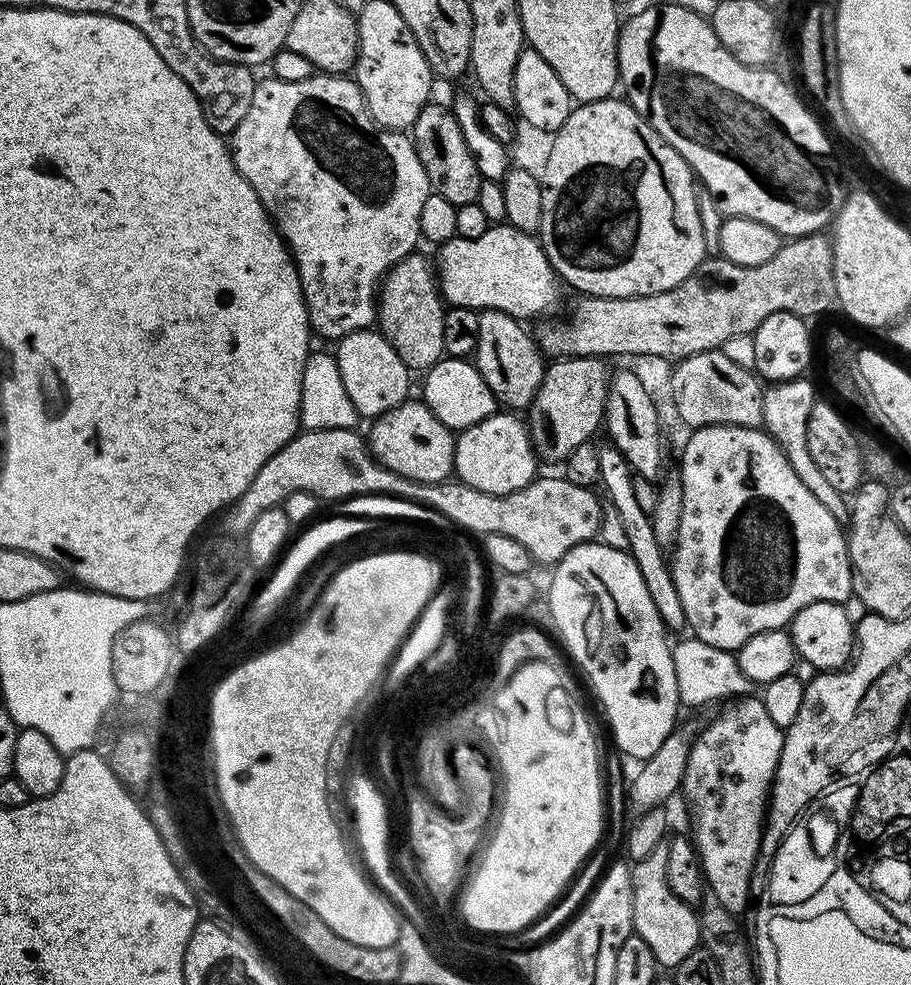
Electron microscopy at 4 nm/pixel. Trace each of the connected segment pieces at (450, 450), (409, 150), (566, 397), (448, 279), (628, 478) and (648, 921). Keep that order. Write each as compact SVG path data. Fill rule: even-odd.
M409 398L397 408L375 417L371 424L372 429L366 432L366 439L377 463L408 480L419 478L432 485L447 481L453 475L456 466L456 436L453 429L434 418L423 399Z
M313 74L298 82L286 82L275 78L261 79L254 90L254 98L250 102L250 110L246 110L246 118L238 122L230 137L230 151L236 169L250 182L254 194L262 202L262 206L272 217L276 231L292 253L296 262L296 272L300 276L300 285L304 295L304 305L308 307L308 322L313 333L325 336L331 342L338 342L351 332L363 332L371 329L378 320L378 289L385 274L399 260L413 255L416 243L421 243L420 219L422 205L430 194L430 185L426 178L426 170L422 170L422 162L418 158L416 148L412 145L411 135L400 130L381 128L380 123L370 114L368 104L355 79L344 74Z
M598 356L556 358L545 367L544 377L531 402L532 447L539 459L559 465L578 446L589 443L604 422L604 395L608 392L610 368Z
M507 222L493 223L486 230L486 234L482 234L482 238L456 236L439 245L438 252L440 252L440 264L438 260L440 295L449 305L477 310L493 308L508 316L525 318L524 316L536 316L539 312L554 307L556 299L560 296L561 285L558 283L557 274L550 266L539 239L535 235L528 235L522 230L513 228Z
M611 446L600 448L598 458L600 467L600 484L608 494L611 511L616 512L622 520L623 529L626 530L626 539L629 542L627 553L634 558L642 578L646 582L646 590L650 590L650 599L653 600L658 614L662 618L665 629L688 628L686 610L682 610L682 602L678 598L678 590L674 586L672 571L666 561L665 549L661 548L658 538L654 538L654 526L652 517L642 506L638 506L638 494L634 494L633 470L626 462L626 458L620 451Z
M661 846L644 860L635 861L632 868L632 923L635 935L650 946L657 965L675 969L686 954L700 944L700 921L697 913L670 890L666 882L667 847Z

